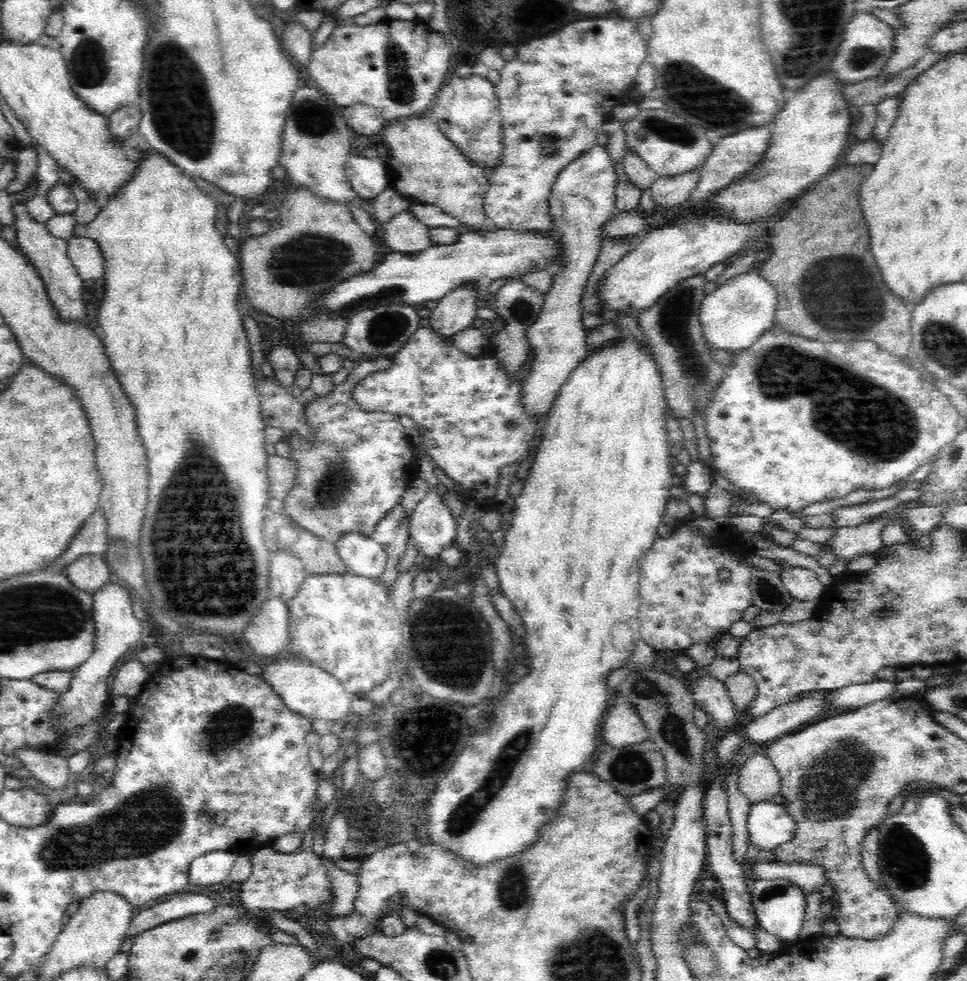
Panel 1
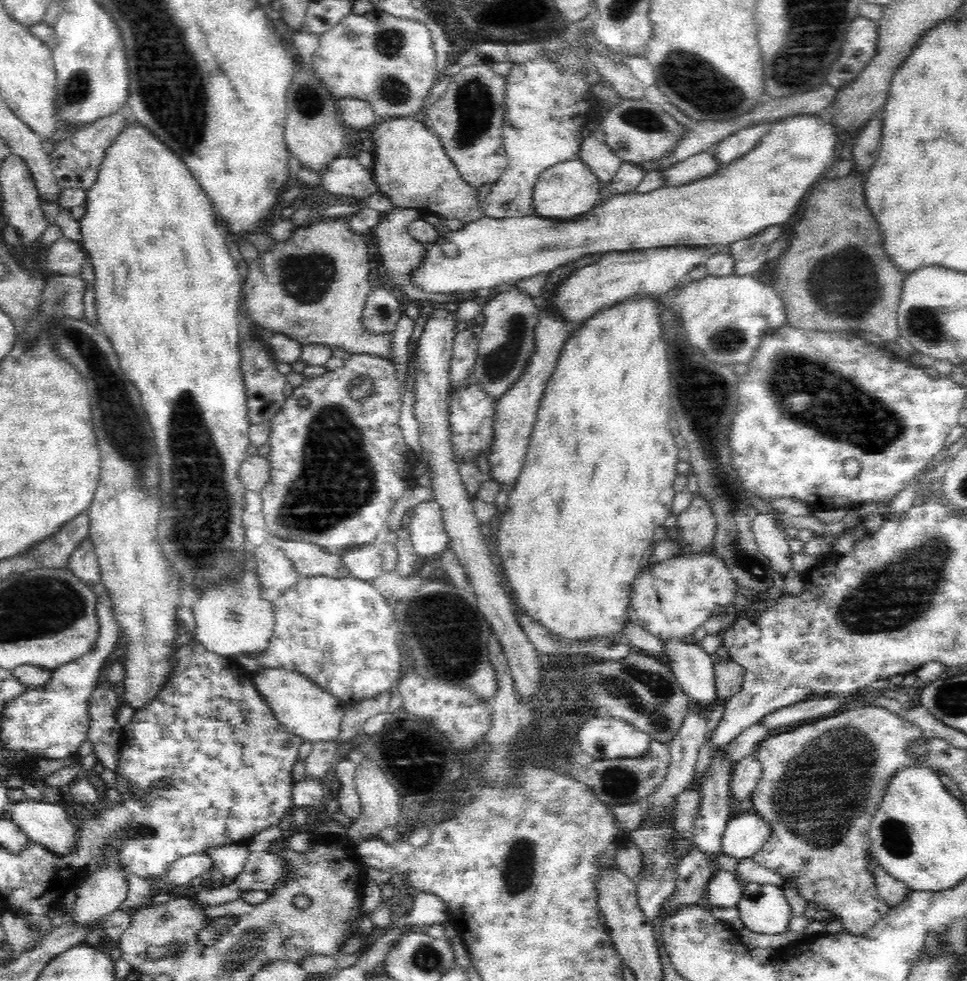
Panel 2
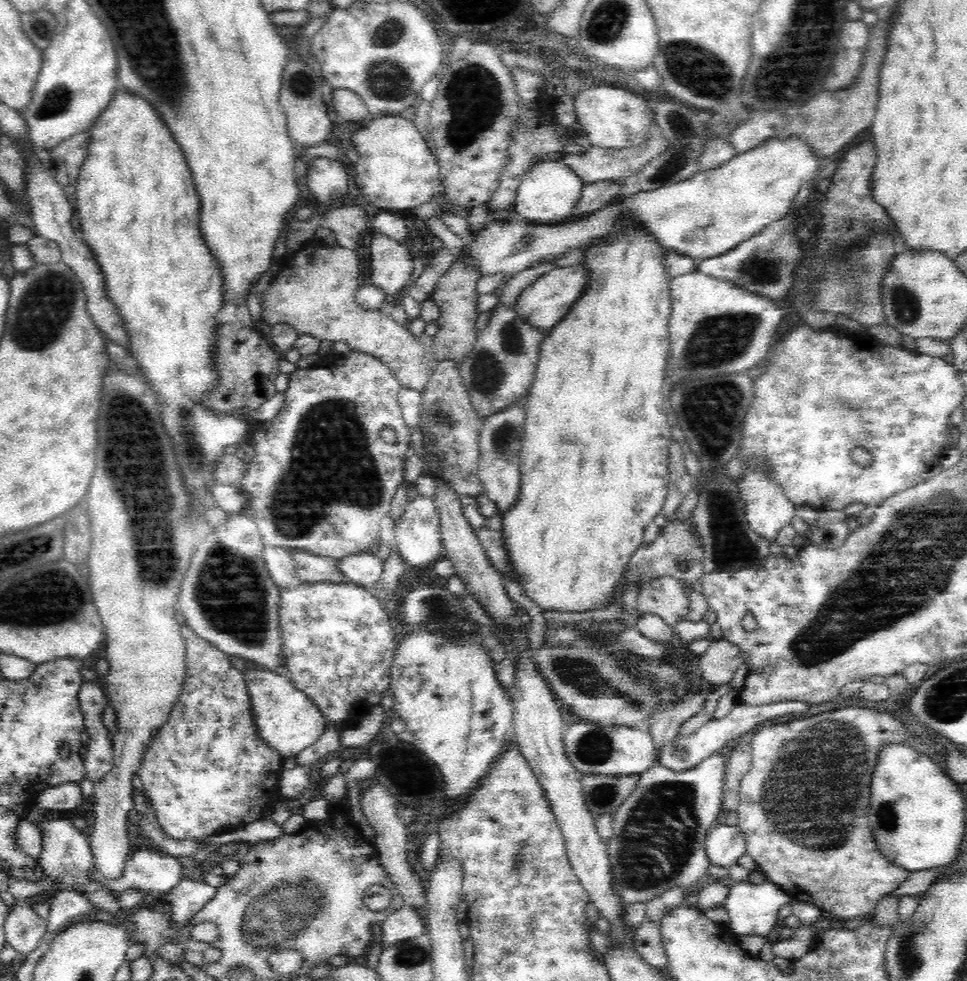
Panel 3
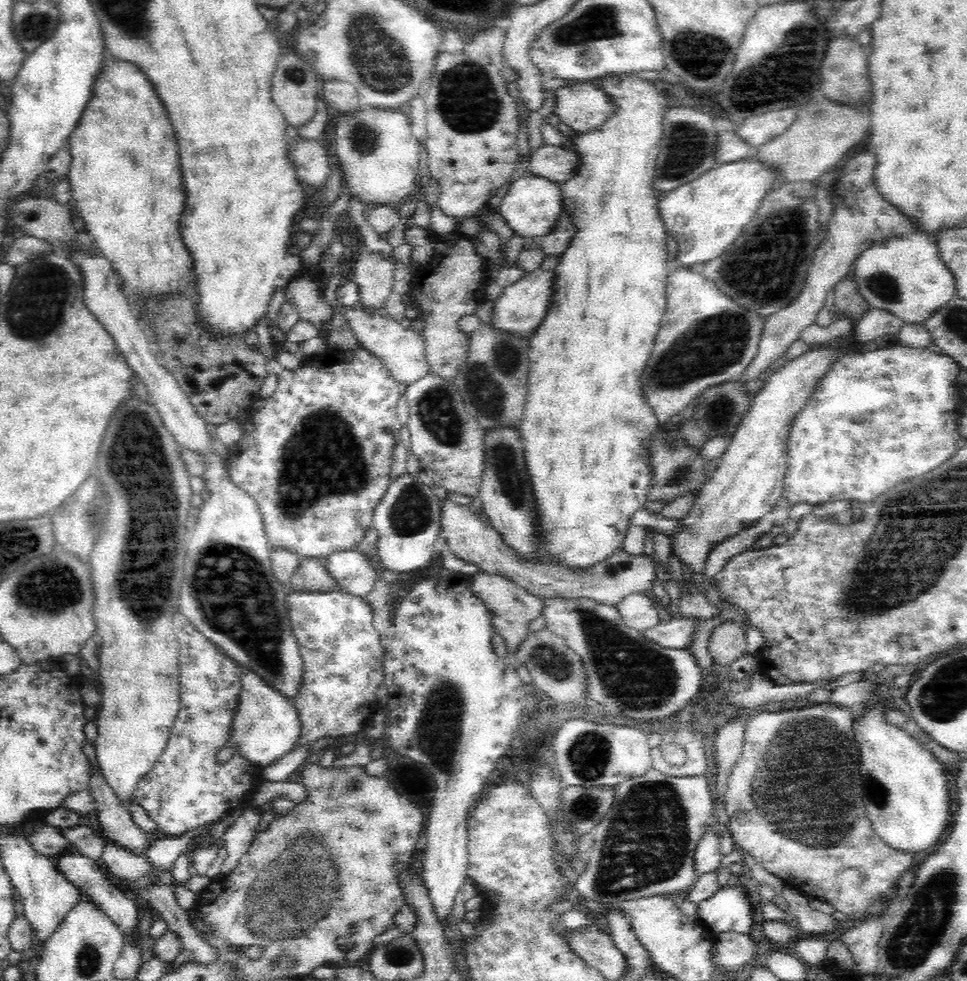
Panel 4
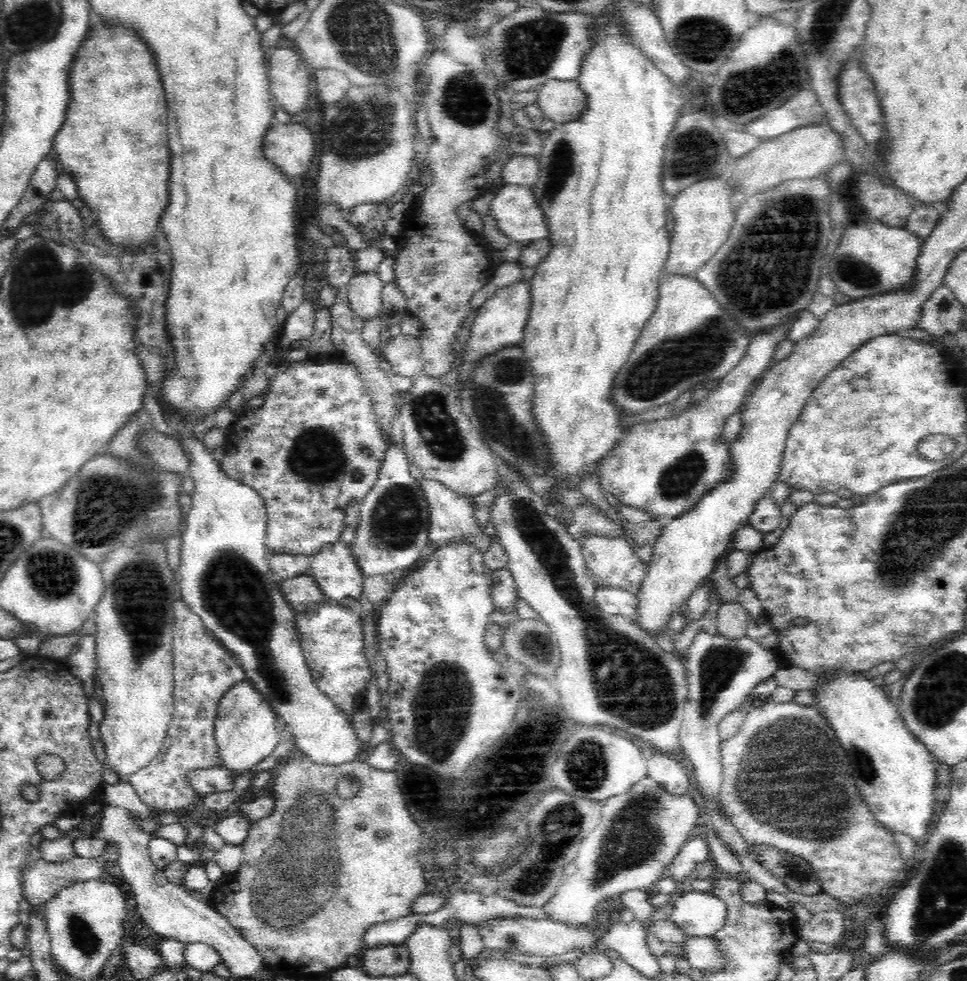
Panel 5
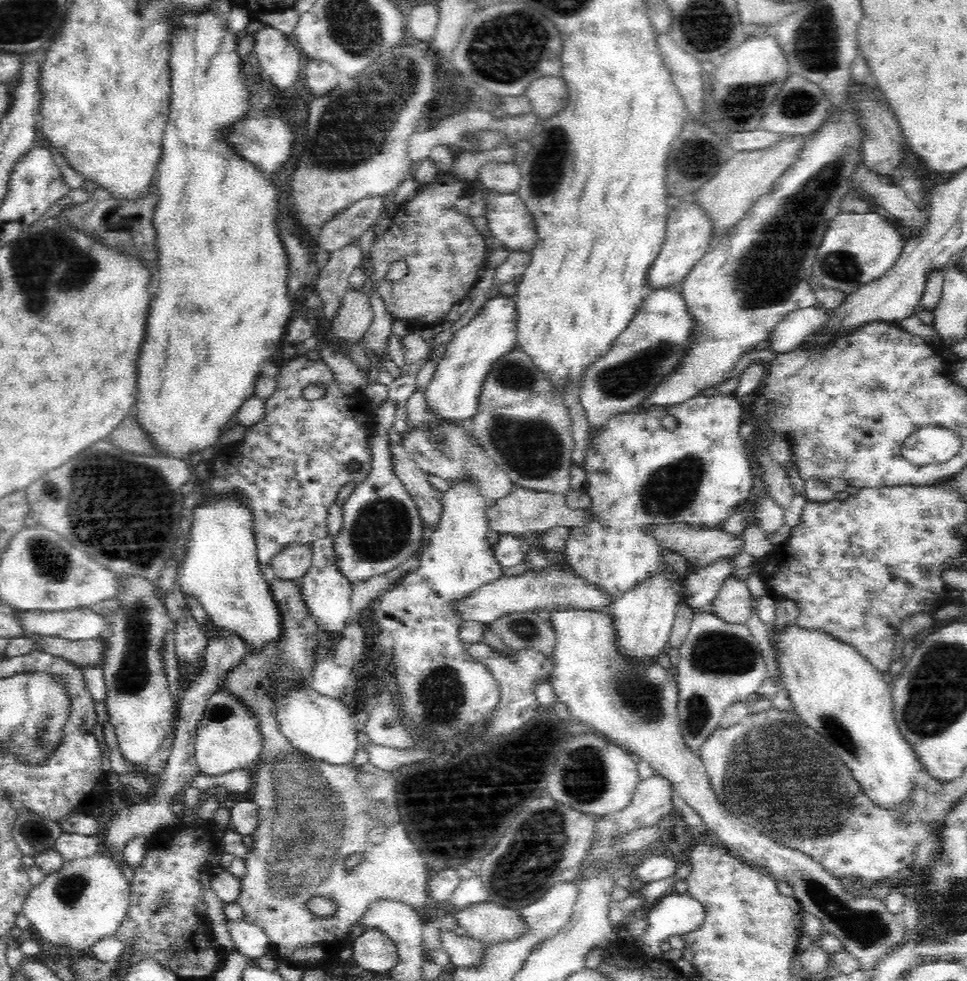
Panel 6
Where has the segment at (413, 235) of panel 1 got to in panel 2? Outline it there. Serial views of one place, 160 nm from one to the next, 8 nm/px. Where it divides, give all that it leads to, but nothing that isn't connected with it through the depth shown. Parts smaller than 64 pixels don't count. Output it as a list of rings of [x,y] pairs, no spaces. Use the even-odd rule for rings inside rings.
[[[396,207],[393,211],[390,211],[388,216],[384,218],[384,221],[379,222],[375,227],[375,236],[379,246],[380,256],[382,258],[383,265],[387,272],[388,279],[385,281],[389,284],[389,287],[396,293],[403,294],[414,304],[416,301],[430,301],[434,303],[461,303],[467,301],[462,297],[457,297],[455,293],[440,294],[437,292],[424,292],[420,290],[411,281],[411,272],[423,261],[426,249],[424,249],[423,243],[414,239],[410,233],[408,233],[408,226],[410,222],[418,220],[424,216],[421,210],[415,208],[400,208]]]

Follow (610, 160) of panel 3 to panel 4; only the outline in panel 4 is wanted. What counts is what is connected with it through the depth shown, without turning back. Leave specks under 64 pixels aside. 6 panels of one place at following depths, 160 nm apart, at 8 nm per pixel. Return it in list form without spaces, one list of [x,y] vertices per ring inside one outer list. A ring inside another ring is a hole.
[[[542,145],[530,154],[527,174],[534,174],[556,182],[570,180],[579,166],[579,156],[570,148]]]

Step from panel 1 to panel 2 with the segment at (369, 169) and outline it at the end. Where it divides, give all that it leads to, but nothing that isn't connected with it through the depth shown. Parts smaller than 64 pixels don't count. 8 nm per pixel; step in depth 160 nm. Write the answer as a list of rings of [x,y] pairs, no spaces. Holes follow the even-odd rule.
[[[346,154],[333,161],[329,170],[320,177],[321,186],[332,194],[364,199],[378,192],[372,179],[372,169],[366,170],[354,154]]]

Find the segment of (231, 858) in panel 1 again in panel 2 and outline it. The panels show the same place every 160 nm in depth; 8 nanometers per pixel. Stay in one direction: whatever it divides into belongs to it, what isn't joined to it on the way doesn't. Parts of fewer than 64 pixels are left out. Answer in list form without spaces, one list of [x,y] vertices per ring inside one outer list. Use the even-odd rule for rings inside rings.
[[[206,853],[188,854],[186,856],[182,856],[182,858],[178,858],[178,860],[174,860],[174,862],[170,864],[170,868],[168,868],[168,872],[166,872],[166,878],[164,878],[164,880],[167,883],[172,885],[175,884],[176,886],[188,886],[188,884],[194,883],[195,878],[202,876],[204,872],[213,872],[217,877],[215,872],[214,859],[212,859],[210,855],[206,855]]]

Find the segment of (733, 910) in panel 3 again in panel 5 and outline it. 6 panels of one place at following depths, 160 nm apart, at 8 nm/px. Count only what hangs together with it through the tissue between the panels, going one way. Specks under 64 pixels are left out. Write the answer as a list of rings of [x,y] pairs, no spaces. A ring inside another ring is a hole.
[[[689,891],[673,903],[674,912],[666,921],[672,921],[688,936],[710,937],[726,924],[728,905],[712,893]]]

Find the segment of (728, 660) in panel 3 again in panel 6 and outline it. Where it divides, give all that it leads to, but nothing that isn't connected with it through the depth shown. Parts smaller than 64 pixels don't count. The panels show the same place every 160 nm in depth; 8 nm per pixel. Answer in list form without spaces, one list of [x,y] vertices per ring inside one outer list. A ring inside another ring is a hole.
[[[731,575],[718,590],[711,610],[732,624],[746,624],[753,614],[753,604],[754,599],[746,581],[740,581]]]

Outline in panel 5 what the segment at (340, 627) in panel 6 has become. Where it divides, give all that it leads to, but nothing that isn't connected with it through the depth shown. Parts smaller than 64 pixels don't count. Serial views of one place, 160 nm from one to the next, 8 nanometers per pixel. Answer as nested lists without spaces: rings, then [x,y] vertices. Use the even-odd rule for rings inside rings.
[[[339,541],[324,546],[318,554],[312,554],[311,576],[324,592],[325,598],[334,603],[358,609],[364,578],[359,563],[350,546]]]

